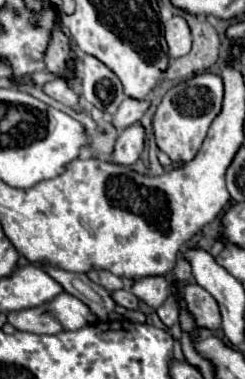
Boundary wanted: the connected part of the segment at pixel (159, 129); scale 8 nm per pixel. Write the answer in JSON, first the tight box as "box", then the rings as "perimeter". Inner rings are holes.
{"box":[154,72,224,164],"perimeter":[[[200,72],[176,86],[172,86],[166,96],[162,98],[156,114],[154,114],[154,138],[162,152],[170,156],[174,164],[182,164],[194,158],[194,154],[200,150],[206,132],[212,124],[212,120],[220,114],[224,98],[224,84],[218,74],[212,72]]]}

